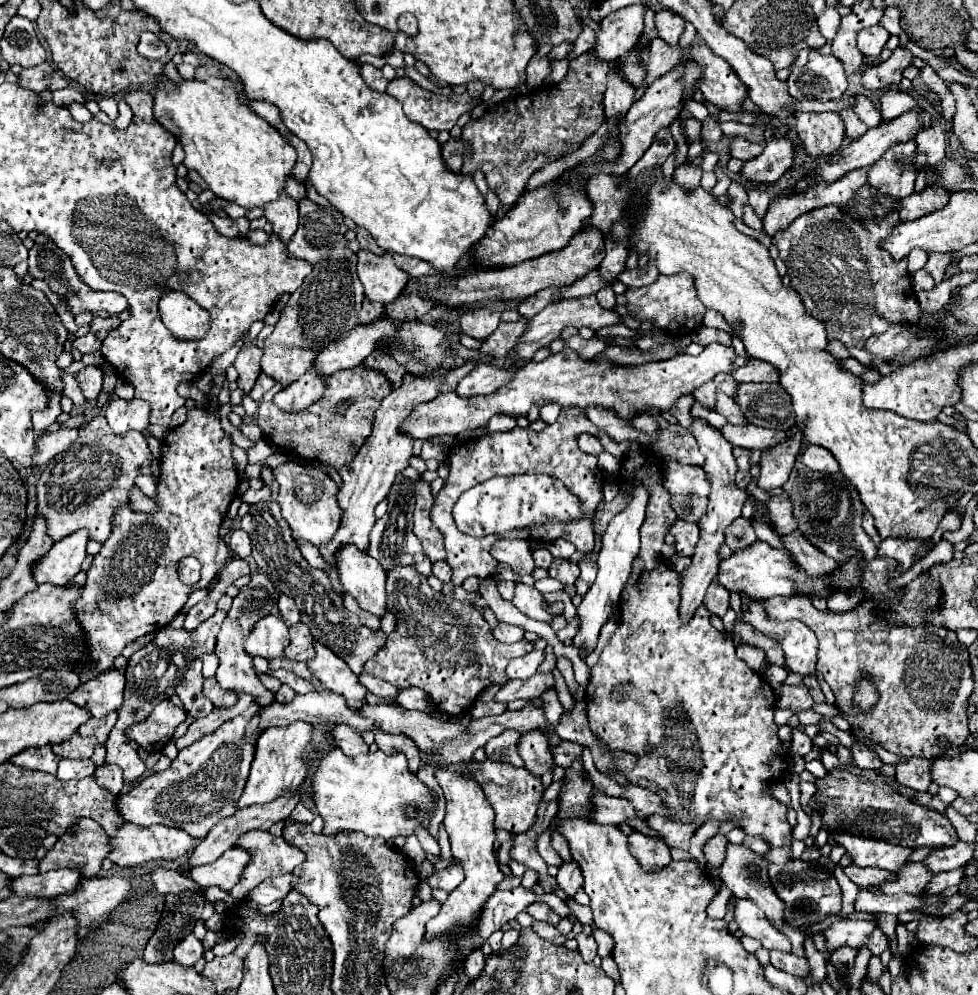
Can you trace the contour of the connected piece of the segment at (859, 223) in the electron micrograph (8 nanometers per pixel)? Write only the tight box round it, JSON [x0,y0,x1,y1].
[772,204,920,348]

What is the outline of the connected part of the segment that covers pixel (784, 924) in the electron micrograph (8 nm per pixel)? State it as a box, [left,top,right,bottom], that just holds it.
[722,844,806,958]

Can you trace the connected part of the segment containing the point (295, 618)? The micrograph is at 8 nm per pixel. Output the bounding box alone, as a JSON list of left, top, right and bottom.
[278,594,300,624]

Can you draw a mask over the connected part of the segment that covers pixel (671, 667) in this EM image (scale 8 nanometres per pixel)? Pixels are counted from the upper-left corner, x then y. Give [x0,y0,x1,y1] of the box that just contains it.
[586,442,792,850]

